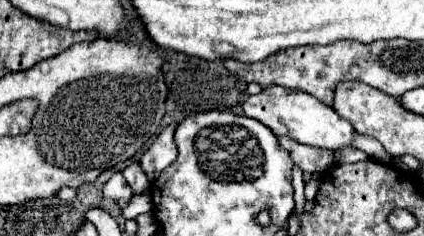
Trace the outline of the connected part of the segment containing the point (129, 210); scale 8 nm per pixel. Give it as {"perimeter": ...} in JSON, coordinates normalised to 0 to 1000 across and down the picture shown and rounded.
{"perimeter":[[[356,822],[316,826],[307,860],[288,886],[288,911],[297,932],[318,928],[325,911],[358,894]]]}

